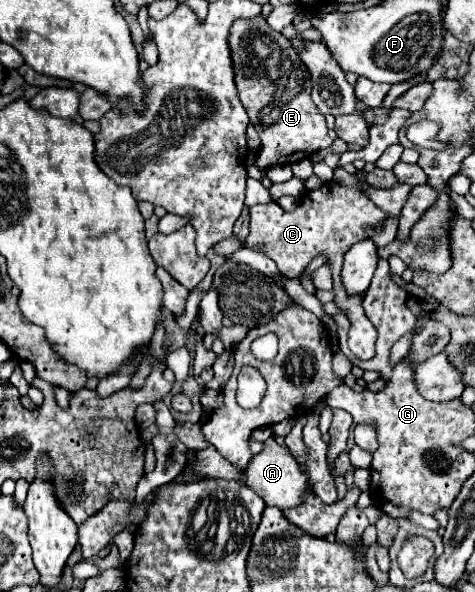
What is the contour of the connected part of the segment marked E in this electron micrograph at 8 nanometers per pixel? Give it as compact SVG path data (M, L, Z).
M260 17L242 19L232 25L232 59L236 71L236 87L250 121L260 135L260 151L256 165L268 169L272 165L294 165L312 157L316 151L330 147L326 119L310 99L312 83L306 65L296 57L288 39L270 29Z

